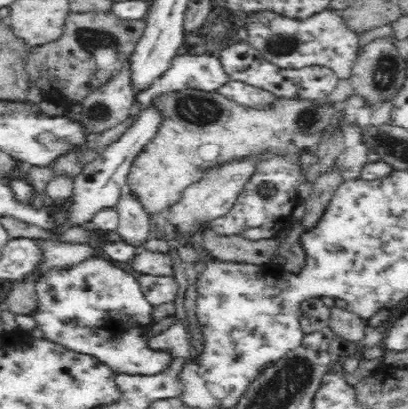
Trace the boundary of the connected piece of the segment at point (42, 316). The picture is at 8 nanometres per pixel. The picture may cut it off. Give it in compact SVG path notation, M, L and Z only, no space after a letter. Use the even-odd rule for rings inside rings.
M105 257L93 258L90 261L83 262L82 265L75 266L74 269L67 270L66 273L53 273L49 275L49 279L45 282L39 283L36 287L37 294L39 295L39 309L37 309L37 315L34 319L39 324L39 328L44 332L45 338L52 343L61 345L65 349L70 351L75 351L81 355L89 355L102 363L109 366L116 374L119 371L131 372L131 375L159 375L170 370L171 367L175 367L178 363L179 357L175 356L175 353L169 351L151 351L146 345L146 336L144 333L148 331L153 324L152 310L154 306L147 301L146 296L143 294L143 289L141 284L139 284L139 279L135 279L131 273L119 269L113 265L113 261L105 261Z

